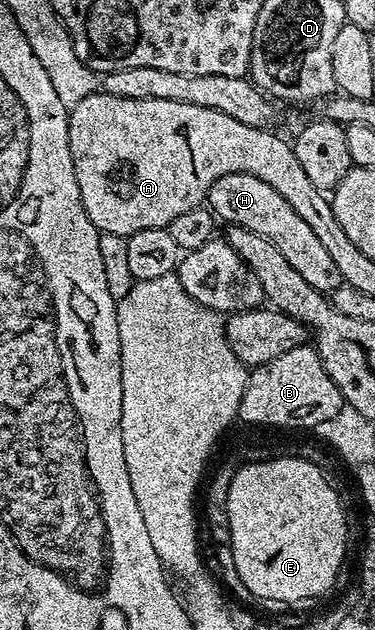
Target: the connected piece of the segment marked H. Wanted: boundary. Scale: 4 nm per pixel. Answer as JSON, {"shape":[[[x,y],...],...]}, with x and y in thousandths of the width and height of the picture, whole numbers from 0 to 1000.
{"shape":[[[589,278],[589,284],[557,297],[549,324],[587,352],[640,357],[717,379],[717,386],[728,386],[728,392],[744,394],[749,405],[760,405],[760,413],[803,430],[824,456],[845,456],[845,462],[880,468],[901,452],[915,451],[909,430],[899,430],[888,410],[869,402],[845,373],[835,373],[824,359],[792,343],[792,335],[781,335],[781,329],[771,329],[771,322],[760,322],[760,316],[749,316],[749,310],[739,310],[717,290],[696,290],[685,278]]]}

